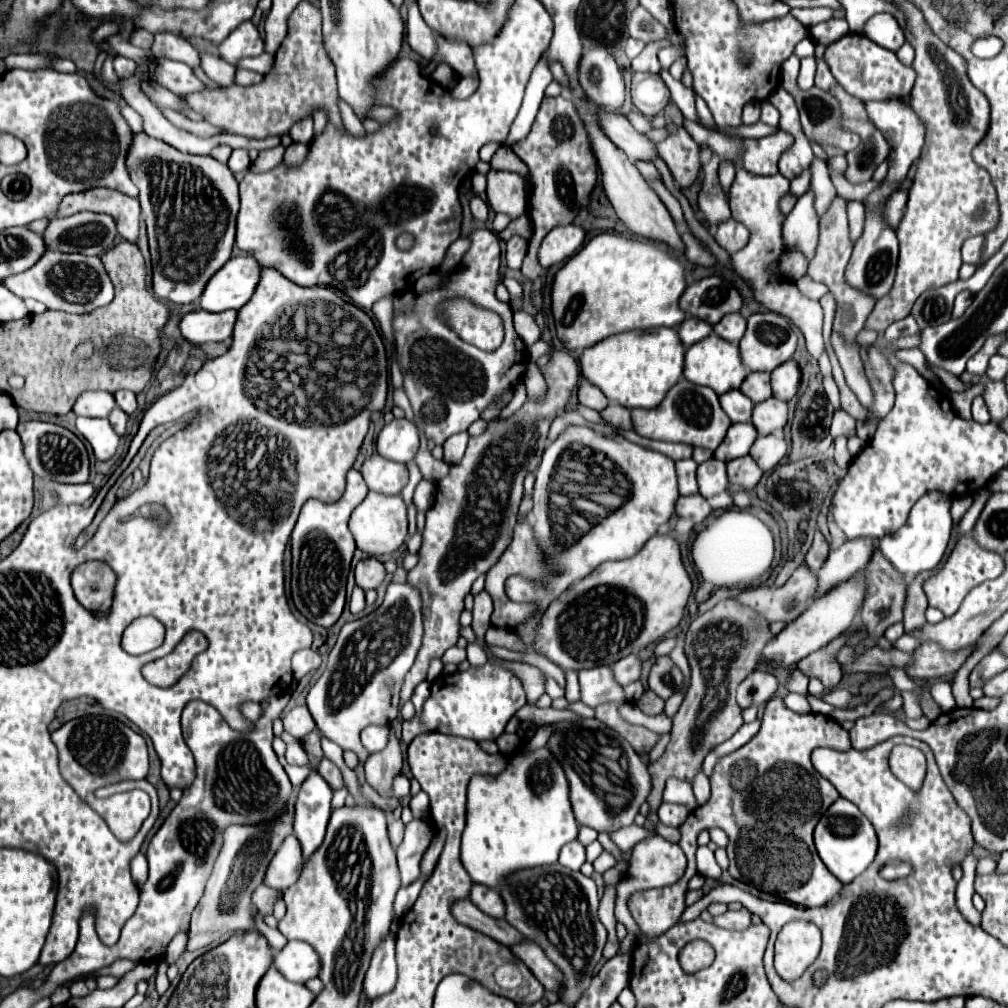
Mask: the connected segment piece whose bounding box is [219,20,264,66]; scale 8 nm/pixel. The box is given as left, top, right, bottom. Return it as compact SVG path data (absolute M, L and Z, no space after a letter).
M251 20L240 24L219 46L220 56L234 64L244 56L258 56L264 52L264 42Z

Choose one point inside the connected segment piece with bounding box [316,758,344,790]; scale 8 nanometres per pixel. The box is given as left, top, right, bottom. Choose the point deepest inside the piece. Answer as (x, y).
(326, 769)

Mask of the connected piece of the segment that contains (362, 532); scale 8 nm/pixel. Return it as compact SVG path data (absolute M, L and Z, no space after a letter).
M368 492L364 502L360 502L352 516L350 516L350 532L356 540L356 546L372 556L392 554L396 552L408 534L408 520L406 520L406 504L400 496L384 496L376 492Z

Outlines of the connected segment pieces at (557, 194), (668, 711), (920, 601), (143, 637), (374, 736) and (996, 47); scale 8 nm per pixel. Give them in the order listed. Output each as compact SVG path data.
M566 96L544 98L538 116L526 138L512 144L514 154L530 168L532 188L528 198L528 216L534 224L534 236L528 244L528 254L522 264L522 274L530 280L538 278L542 268L538 264L538 248L544 236L562 224L572 224L580 210L580 200L592 192L596 184L596 158L588 144L588 134L576 112L576 106Z
M686 690L684 691L676 691L665 703L664 712L669 718L673 718L673 716L678 711L684 697L686 694Z
M936 567L928 572L921 572L916 576L916 580L912 580L908 584L908 600L906 600L906 608L904 608L904 628L908 634L912 632L912 628L920 628L920 624L926 622L924 612L928 608L928 602L926 602L926 594L922 592L922 582L940 570L941 568Z
M154 616L136 618L122 636L122 648L128 654L144 654L164 642L164 626Z
M368 726L362 732L362 744L368 752L378 752L386 746L388 742L388 732L390 726Z
M994 36L980 38L980 40L976 40L976 42L972 44L972 52L974 52L974 56L978 56L978 58L992 58L992 56L996 56L996 52L1000 52L1000 50L1002 50L1002 42L1000 42L998 38L994 38Z

